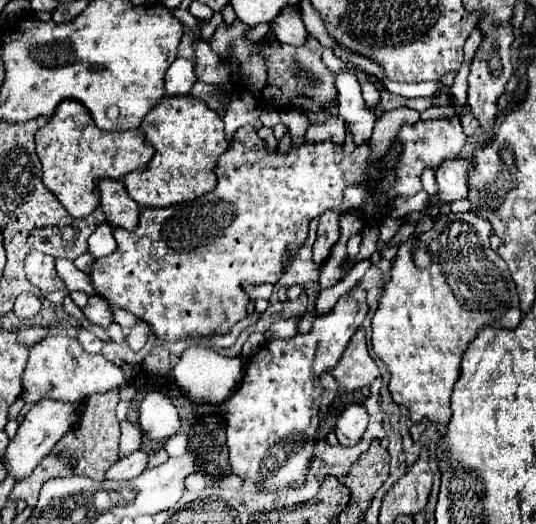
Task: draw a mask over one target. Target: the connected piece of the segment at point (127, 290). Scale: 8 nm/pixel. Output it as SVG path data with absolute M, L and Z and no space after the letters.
M453 117L453 119L435 119L435 121L417 121L415 125L403 125L397 133L397 143L401 143L401 169L395 167L395 181L389 185L389 189L383 187L383 179L387 177L385 173L385 165L383 165L383 157L373 157L371 155L371 149L369 149L369 143L363 143L359 147L355 147L353 153L343 153L343 145L339 143L333 143L333 141L319 141L319 143L311 143L307 139L303 139L301 143L291 143L291 149L287 153L281 153L281 151L267 151L267 143L263 139L259 139L257 131L253 125L245 125L245 127L239 127L237 133L233 135L233 141L229 145L229 149L219 157L219 165L217 165L217 173L219 173L219 181L217 181L217 187L213 191L209 191L207 195L191 201L191 203L179 203L179 205L171 205L171 207L163 207L163 209L153 209L153 207L147 207L147 209L141 209L141 221L139 221L139 227L135 231L127 231L125 229L114 229L114 238L117 243L117 251L113 255L107 255L103 259L97 259L91 267L91 283L93 287L99 291L101 297L105 297L111 305L117 305L121 309L127 309L131 311L135 317L143 319L145 323L149 323L151 331L157 335L157 339L161 341L177 341L177 339L185 339L185 337L207 337L207 335L225 335L235 323L239 323L243 317L247 317L247 303L249 303L249 295L245 291L247 285L263 285L263 283L271 283L271 285L277 285L281 275L283 275L283 261L285 259L295 259L301 243L307 239L307 233L309 233L309 223L311 219L315 217L321 217L327 209L333 209L335 213L343 213L343 193L347 187L355 185L355 187L361 187L365 189L371 197L379 197L379 195L385 195L389 197L389 203L363 203L359 205L359 215L361 219L367 223L367 227L371 225L379 225L383 221L383 217L387 215L387 211L391 209L393 201L397 197L413 197L415 193L419 193L423 189L421 185L421 173L425 167L431 167L431 169L437 169L445 159L457 159L459 157L459 151L463 149L465 145L465 135L463 135L463 127L461 127L461 121L459 117Z

